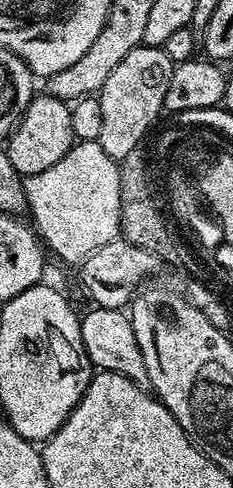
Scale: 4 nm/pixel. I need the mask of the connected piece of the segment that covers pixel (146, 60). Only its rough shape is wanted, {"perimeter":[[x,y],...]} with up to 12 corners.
{"perimeter":[[143,45],[96,96],[108,157],[139,150],[175,66]]}

